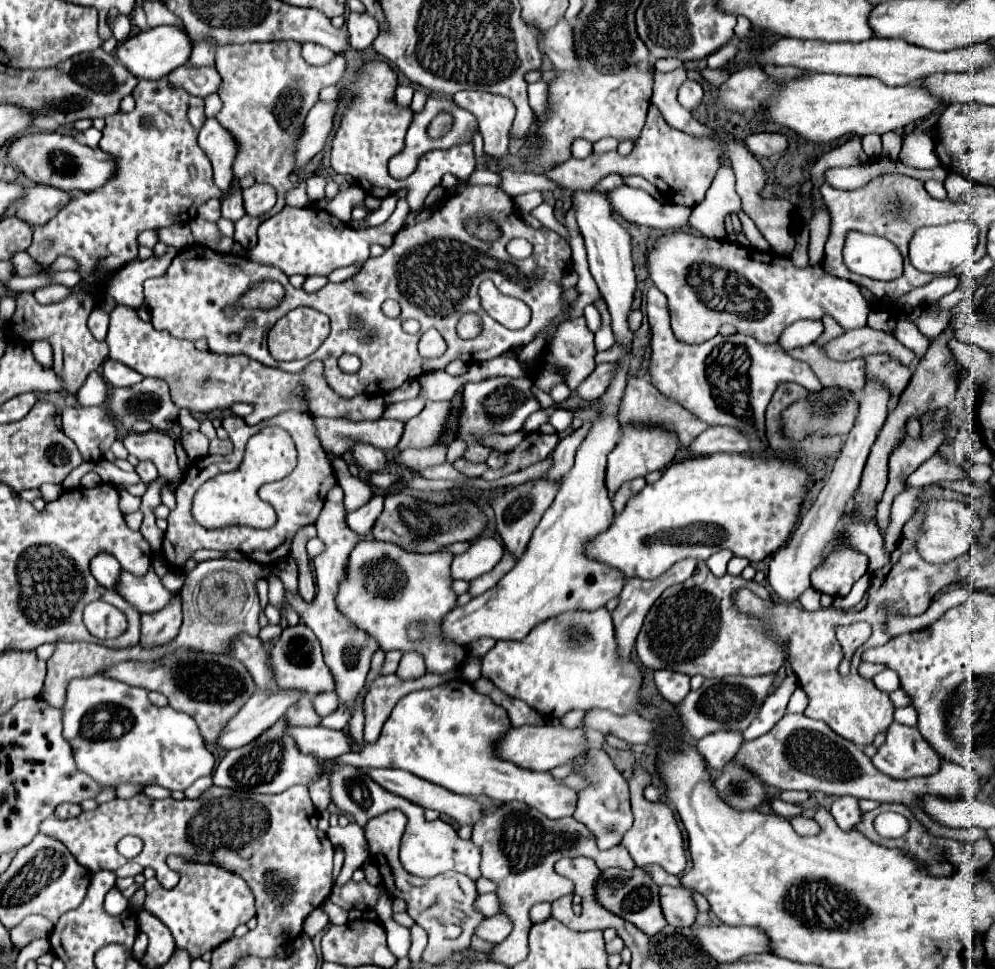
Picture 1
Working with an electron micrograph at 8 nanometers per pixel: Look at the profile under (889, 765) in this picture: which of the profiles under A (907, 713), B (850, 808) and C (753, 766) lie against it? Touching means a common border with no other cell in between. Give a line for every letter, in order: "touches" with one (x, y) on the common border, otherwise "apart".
A: touches (904, 724)
B: apart
C: touches (903, 778)

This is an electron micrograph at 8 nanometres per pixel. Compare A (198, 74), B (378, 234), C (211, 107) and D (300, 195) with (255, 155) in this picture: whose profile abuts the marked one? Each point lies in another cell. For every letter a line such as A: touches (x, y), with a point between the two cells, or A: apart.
A: touches (220, 76)
B: touches (261, 223)
C: touches (221, 101)
D: touches (285, 194)

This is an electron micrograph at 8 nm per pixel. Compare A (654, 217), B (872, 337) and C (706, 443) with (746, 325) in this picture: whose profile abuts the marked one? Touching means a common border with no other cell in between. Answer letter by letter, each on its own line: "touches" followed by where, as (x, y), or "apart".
A: touches (677, 230)
B: touches (856, 327)
C: apart

